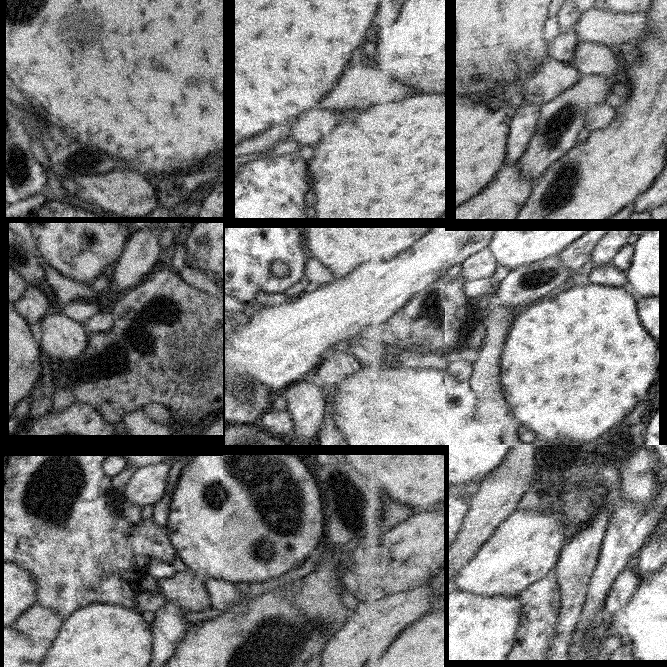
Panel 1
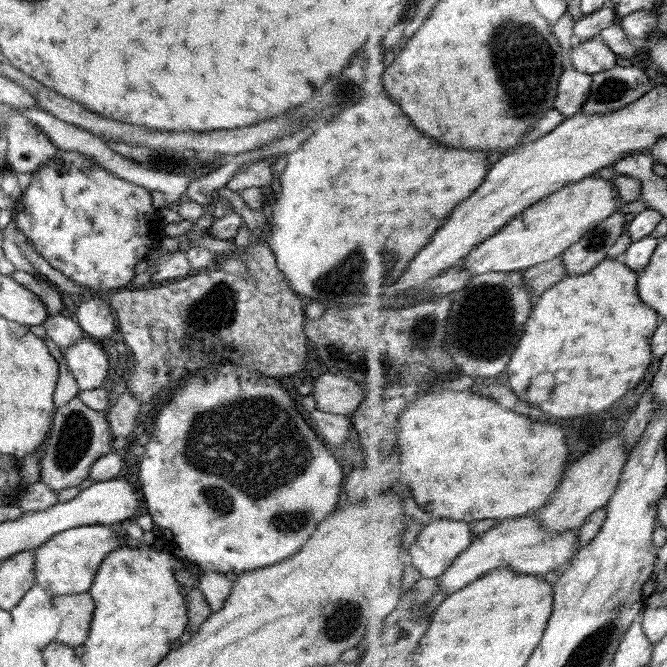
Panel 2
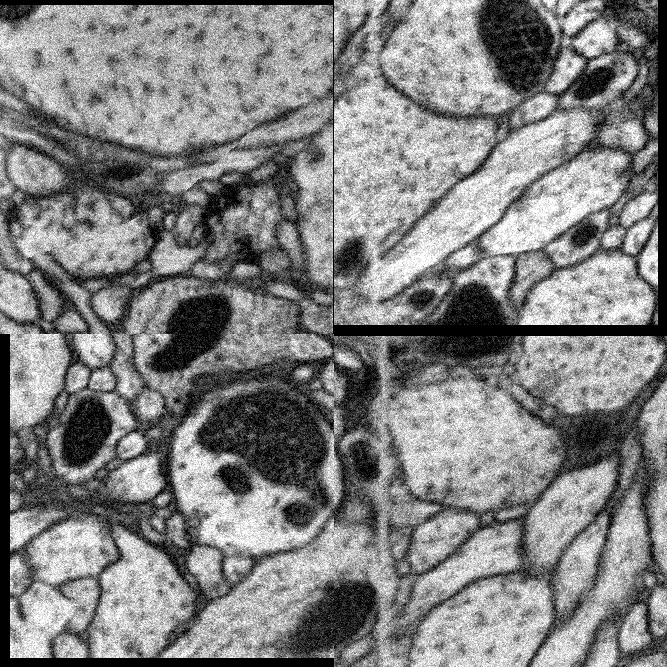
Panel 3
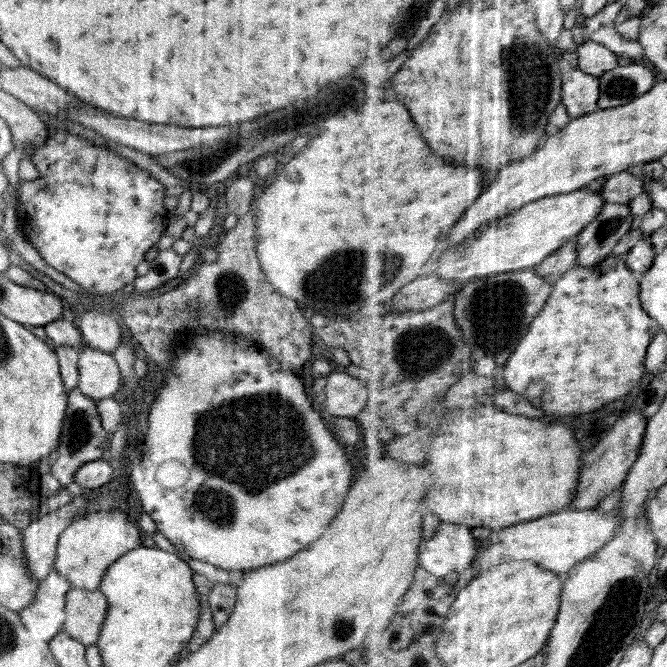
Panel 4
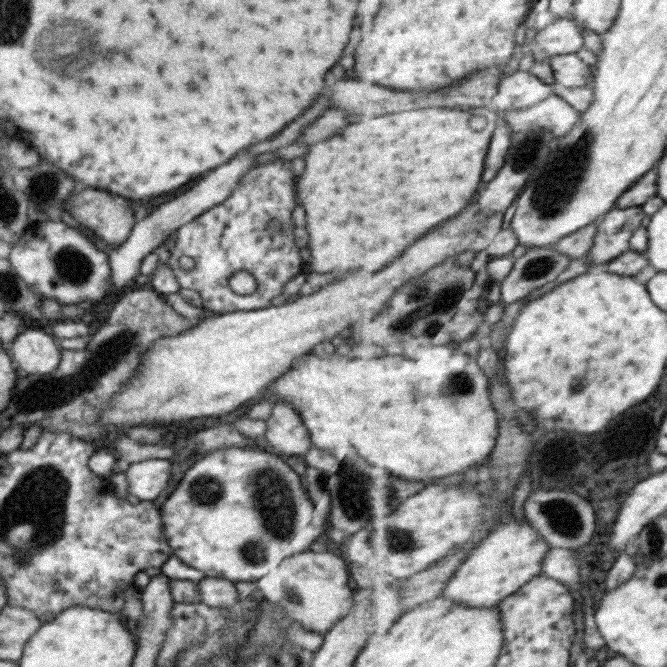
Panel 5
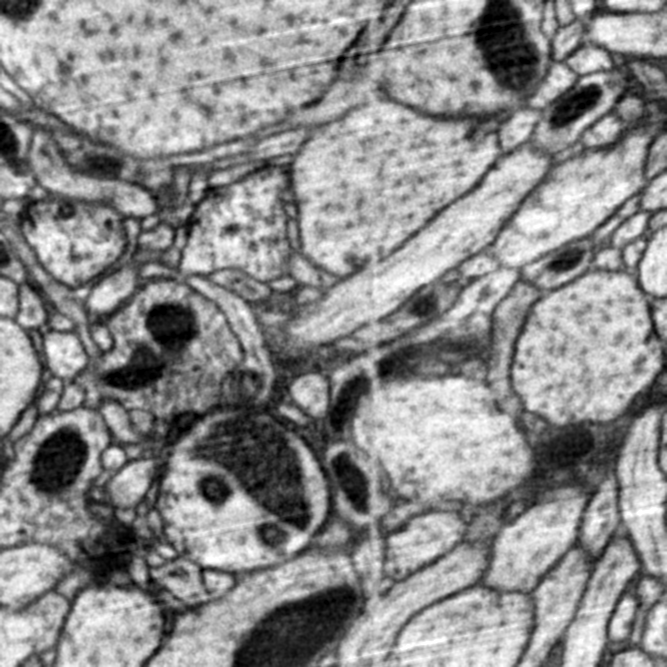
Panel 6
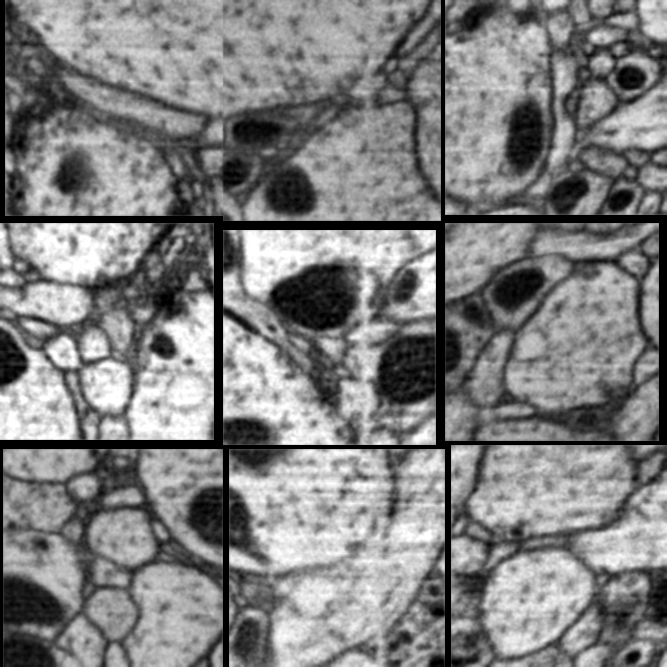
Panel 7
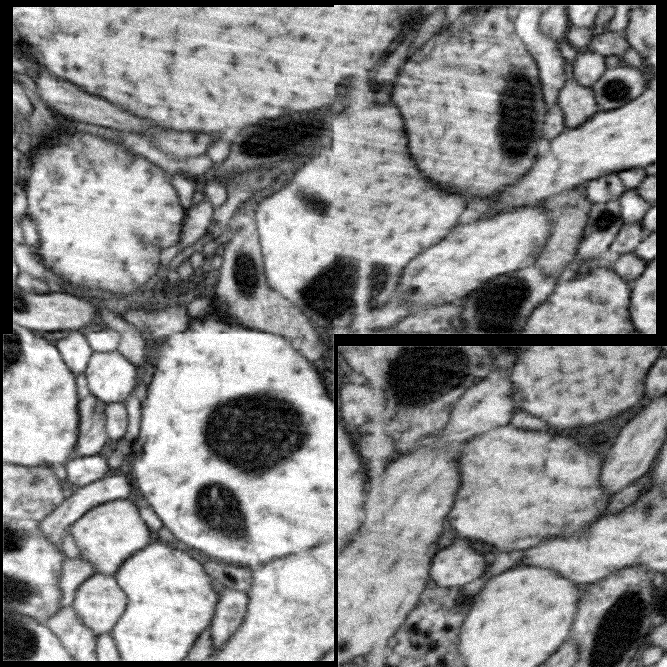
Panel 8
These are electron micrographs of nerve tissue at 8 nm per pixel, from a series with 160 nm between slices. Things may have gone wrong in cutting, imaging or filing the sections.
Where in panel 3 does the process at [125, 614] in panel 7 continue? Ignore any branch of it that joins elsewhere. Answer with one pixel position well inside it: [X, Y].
[85, 592]

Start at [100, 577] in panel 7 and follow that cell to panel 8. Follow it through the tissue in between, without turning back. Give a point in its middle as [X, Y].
[75, 571]

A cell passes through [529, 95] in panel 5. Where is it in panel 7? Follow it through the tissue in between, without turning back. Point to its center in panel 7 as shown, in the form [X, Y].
[599, 101]

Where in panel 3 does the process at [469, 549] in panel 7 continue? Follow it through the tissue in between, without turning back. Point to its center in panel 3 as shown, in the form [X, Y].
[434, 543]

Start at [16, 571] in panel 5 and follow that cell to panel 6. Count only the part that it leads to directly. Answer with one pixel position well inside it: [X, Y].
[43, 498]

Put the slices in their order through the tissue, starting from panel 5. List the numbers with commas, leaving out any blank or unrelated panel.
5, 1, 6, 3, 2, 4, 8, 7

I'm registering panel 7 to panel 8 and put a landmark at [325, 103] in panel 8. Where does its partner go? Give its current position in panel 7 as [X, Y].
[308, 95]

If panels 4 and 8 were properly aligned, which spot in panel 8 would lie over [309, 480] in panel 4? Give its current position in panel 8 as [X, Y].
[311, 473]

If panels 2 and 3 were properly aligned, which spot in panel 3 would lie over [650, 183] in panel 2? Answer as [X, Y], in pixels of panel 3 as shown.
[651, 168]

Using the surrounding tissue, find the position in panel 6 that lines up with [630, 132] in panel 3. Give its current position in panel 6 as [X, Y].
[629, 147]

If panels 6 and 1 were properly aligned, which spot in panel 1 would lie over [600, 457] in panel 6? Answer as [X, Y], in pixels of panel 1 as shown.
[603, 449]

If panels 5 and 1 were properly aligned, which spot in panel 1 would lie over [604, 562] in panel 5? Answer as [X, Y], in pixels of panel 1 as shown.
[601, 563]

